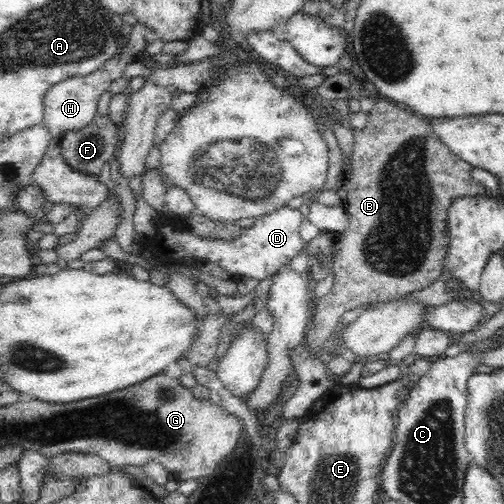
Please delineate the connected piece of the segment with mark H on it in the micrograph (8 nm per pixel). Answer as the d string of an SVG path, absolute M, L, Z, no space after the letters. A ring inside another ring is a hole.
M116 57L108 59L104 64L94 72L86 76L70 77L62 82L55 84L44 95L44 127L50 131L50 135L54 138L62 137L66 132L80 130L86 128L94 120L97 114L97 104L99 103L101 94L110 88L110 84L118 78L122 78L122 74L126 68L120 65L120 60Z

